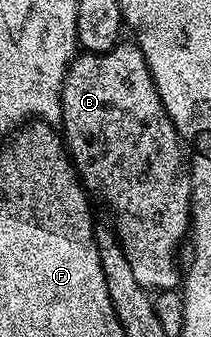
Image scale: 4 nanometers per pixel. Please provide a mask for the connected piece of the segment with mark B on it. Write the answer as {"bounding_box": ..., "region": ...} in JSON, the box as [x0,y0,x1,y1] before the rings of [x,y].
{"bounding_box":[60,41,193,292],"region":[[[122,41],[109,51],[104,51],[98,55],[92,53],[81,53],[70,63],[63,89],[61,90],[61,121],[60,134],[63,136],[69,158],[72,159],[82,183],[85,184],[86,192],[98,195],[103,202],[109,206],[109,211],[113,214],[111,226],[117,232],[117,239],[123,245],[123,251],[127,253],[127,261],[131,264],[131,270],[135,272],[135,281],[147,289],[154,292],[174,290],[182,282],[183,275],[177,272],[177,250],[181,247],[181,242],[186,242],[191,231],[191,212],[193,210],[193,184],[191,182],[191,171],[187,166],[187,155],[181,152],[183,140],[181,134],[175,129],[163,101],[159,97],[159,89],[155,89],[155,81],[151,77],[151,69],[147,69],[147,61],[143,53],[137,48],[136,42]]]}

